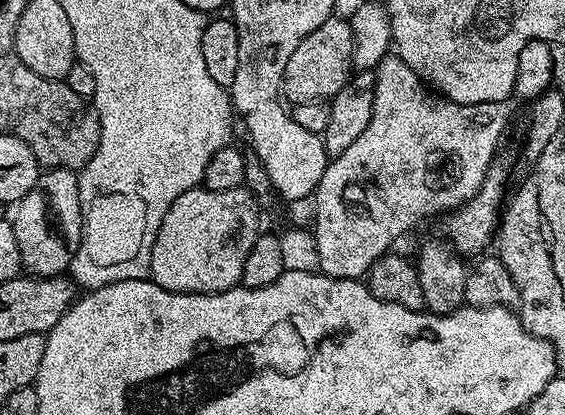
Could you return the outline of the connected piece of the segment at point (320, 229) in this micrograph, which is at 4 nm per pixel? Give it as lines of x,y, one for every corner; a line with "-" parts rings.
398,55
384,57
382,63
377,66
373,115
369,119
369,127
365,127
365,131
361,131
361,135
340,157
333,157
328,160
325,175
321,175
321,183
313,194
313,202
315,201
313,234
317,255
319,256
318,272
324,273
327,277
344,277
350,281
366,278
375,260
388,252
394,246
391,244
402,233
409,232
414,225
421,224
426,217
435,217
438,213
446,215
452,209
462,205
464,201
468,201
481,187
481,183
487,177
488,170
491,169
496,160
495,152
499,149
499,136
506,131
507,124
511,121
511,104
510,100
498,101
497,103
473,103
472,105
462,105
456,101
450,101
449,98
432,92

